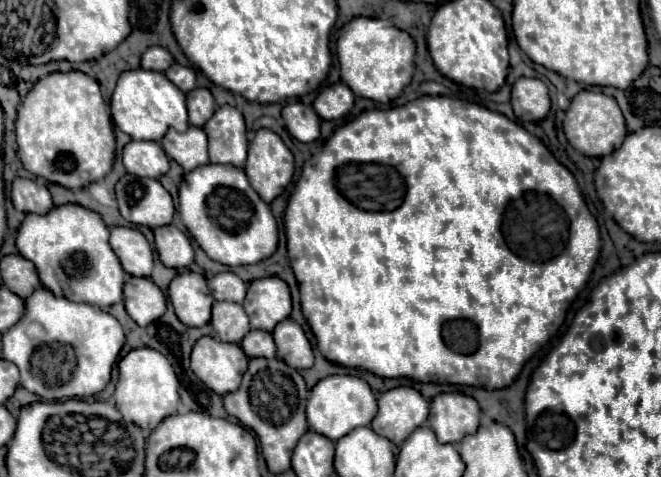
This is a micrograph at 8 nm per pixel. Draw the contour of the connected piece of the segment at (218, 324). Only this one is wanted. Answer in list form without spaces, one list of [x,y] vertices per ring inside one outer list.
[[[215,302],[211,326],[219,340],[223,342],[241,342],[241,338],[251,330],[249,318],[241,304],[233,302]]]

